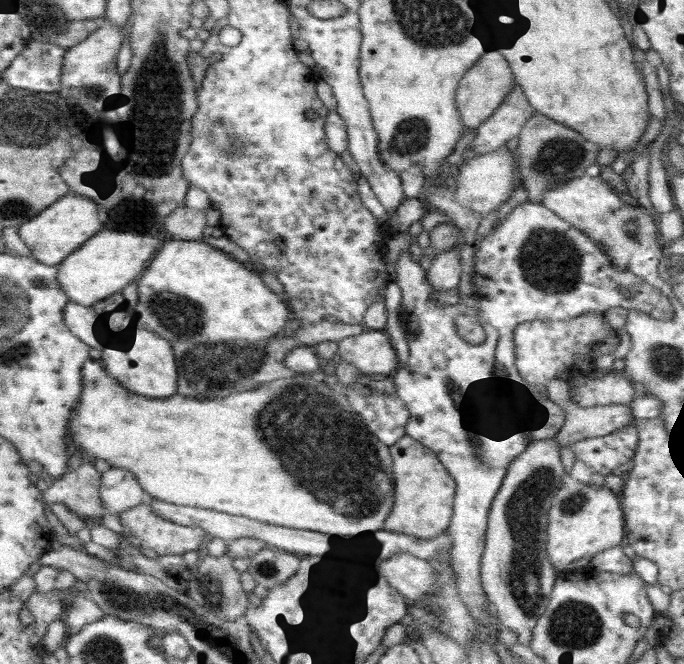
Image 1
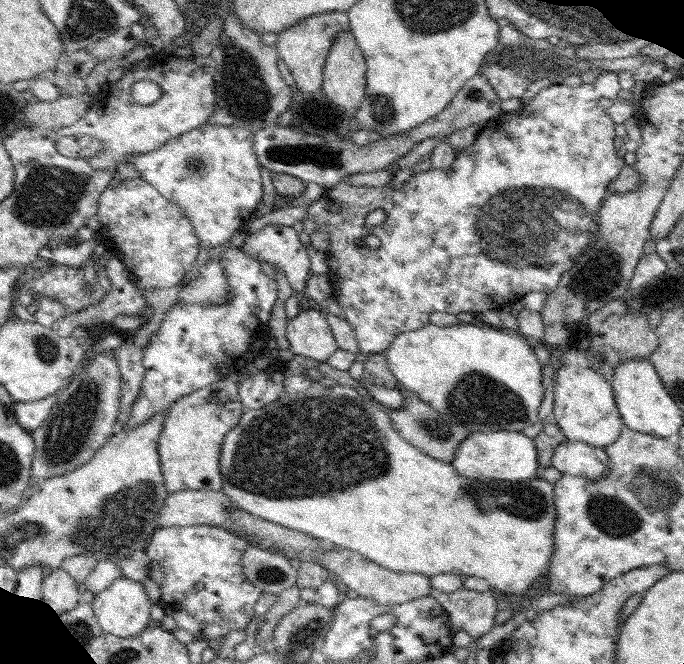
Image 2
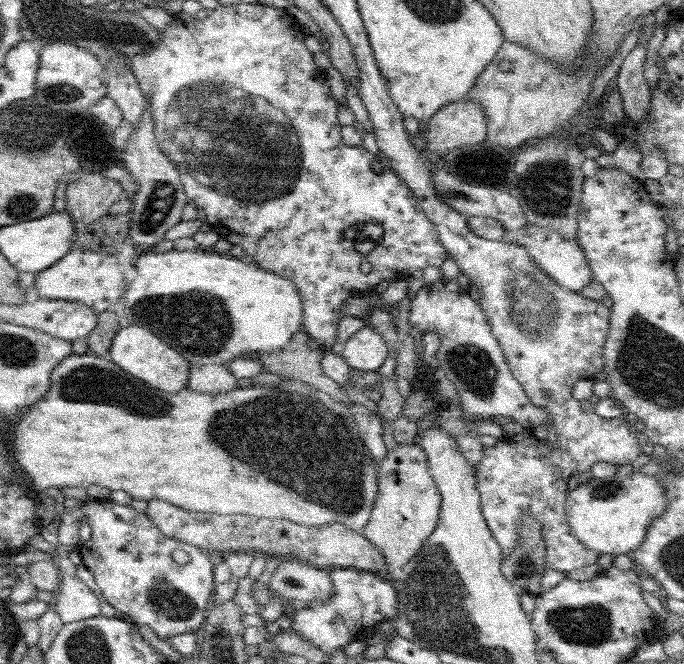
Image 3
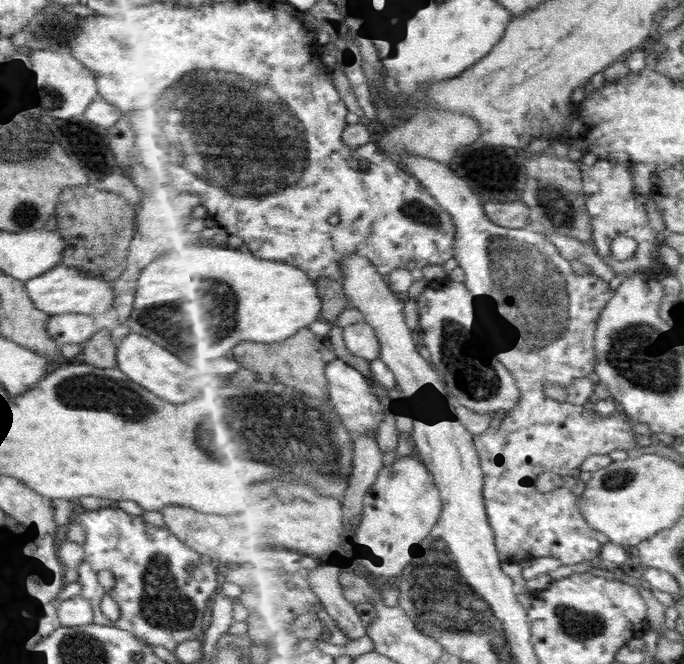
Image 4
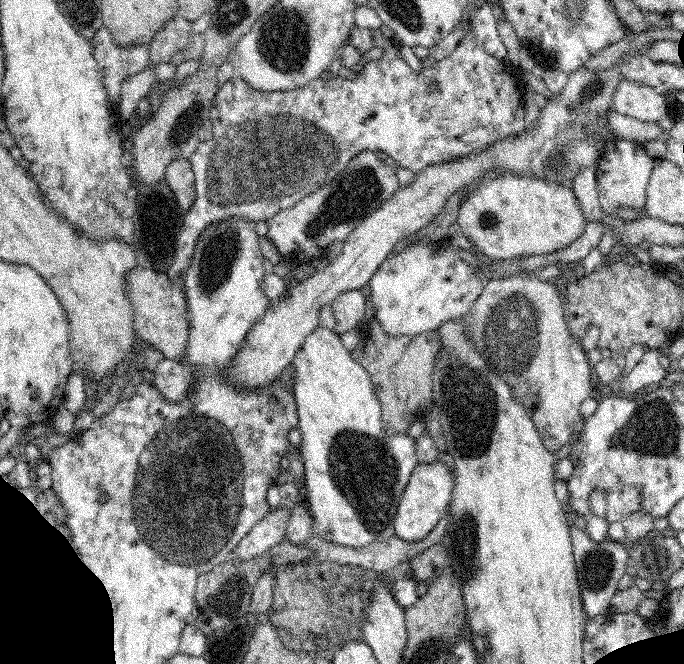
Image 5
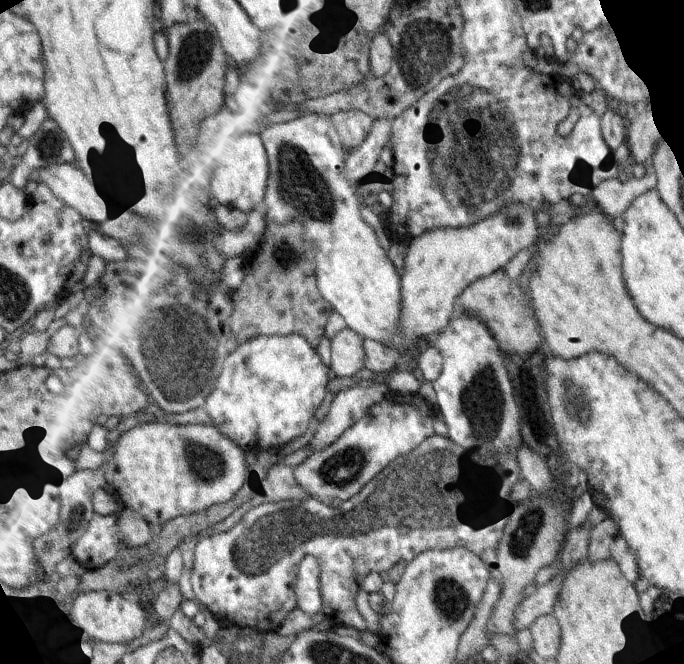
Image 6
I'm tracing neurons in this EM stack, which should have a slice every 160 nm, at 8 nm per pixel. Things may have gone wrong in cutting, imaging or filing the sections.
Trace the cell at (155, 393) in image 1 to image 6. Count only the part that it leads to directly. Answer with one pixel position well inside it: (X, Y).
(241, 184)

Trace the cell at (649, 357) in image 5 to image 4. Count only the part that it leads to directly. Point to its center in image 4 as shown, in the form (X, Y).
(222, 621)

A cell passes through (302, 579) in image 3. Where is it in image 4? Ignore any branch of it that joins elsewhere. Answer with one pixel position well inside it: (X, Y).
(325, 581)

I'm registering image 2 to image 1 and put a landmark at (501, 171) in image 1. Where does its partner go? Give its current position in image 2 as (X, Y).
(287, 112)

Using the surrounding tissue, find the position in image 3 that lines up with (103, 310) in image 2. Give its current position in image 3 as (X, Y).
(558, 435)

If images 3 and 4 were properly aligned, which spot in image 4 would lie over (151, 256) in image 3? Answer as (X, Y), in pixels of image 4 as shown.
(154, 263)

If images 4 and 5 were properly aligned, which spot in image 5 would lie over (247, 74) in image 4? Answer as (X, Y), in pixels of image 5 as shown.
(130, 494)

